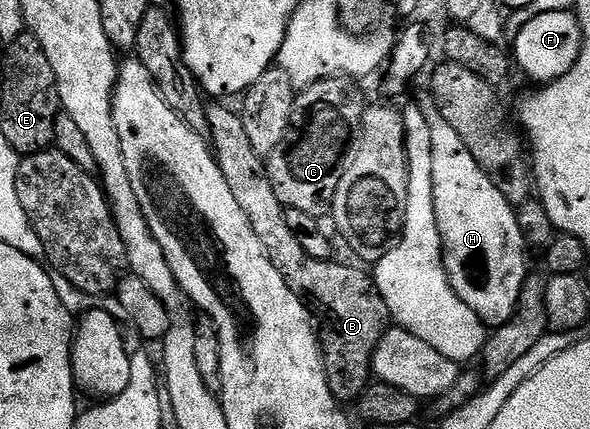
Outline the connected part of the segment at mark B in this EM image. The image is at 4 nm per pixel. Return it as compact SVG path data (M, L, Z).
M215 102L208 105L207 110L211 150L217 160L217 165L220 166L220 172L227 179L227 186L230 187L235 202L243 210L243 214L247 215L247 220L251 223L255 236L259 238L264 252L271 258L271 262L277 267L279 274L283 274L283 278L289 283L290 288L304 300L305 306L309 310L311 323L317 333L317 346L321 349L321 364L325 368L325 377L329 380L329 388L333 392L333 397L338 402L356 401L366 384L370 383L373 351L377 348L377 344L381 341L387 328L387 323L385 324L387 309L381 291L377 289L376 283L368 271L360 272L359 269L352 268L349 264L336 264L336 259L333 258L327 260L311 258L311 254L307 254L307 250L303 250L287 227L286 208L284 204L279 202L278 195L275 194L274 187L271 186L268 167L264 159L248 140L247 130L244 129L240 113L219 104L222 103Z

